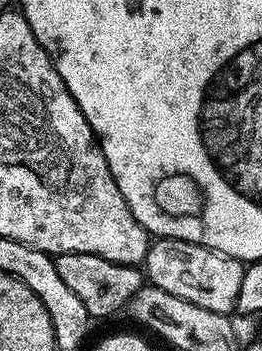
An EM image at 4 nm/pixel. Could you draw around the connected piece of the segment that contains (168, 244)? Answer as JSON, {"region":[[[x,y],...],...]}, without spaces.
{"region":[[[155,237],[144,263],[149,285],[158,286],[164,292],[180,296],[180,300],[188,300],[200,308],[208,308],[210,312],[227,316],[235,313],[243,273],[244,266],[239,259],[229,258],[219,250],[198,246],[195,242],[181,242],[178,238]]]}

